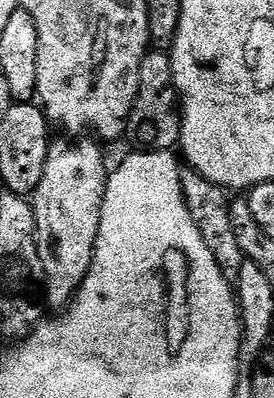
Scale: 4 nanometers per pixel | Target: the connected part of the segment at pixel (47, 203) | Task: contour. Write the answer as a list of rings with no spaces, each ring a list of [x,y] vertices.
[[[90,137],[79,138],[75,143],[78,144],[73,147],[70,143],[51,142],[44,165],[44,177],[40,177],[40,185],[32,196],[36,241],[44,276],[44,299],[47,304],[50,302],[52,306],[58,307],[54,309],[65,309],[70,306],[79,285],[90,272],[90,265],[94,260],[94,246],[100,229],[102,202],[106,196],[108,166],[106,167],[106,159],[102,156],[101,149],[97,147],[99,144]]]

